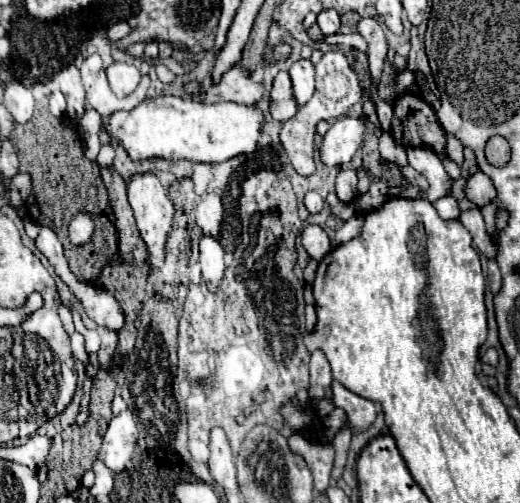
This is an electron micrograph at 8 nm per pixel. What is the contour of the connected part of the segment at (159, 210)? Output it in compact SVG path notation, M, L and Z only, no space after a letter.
M134 173L132 175L132 179L128 181L128 201L134 209L138 231L148 245L152 269L159 269L166 257L166 243L168 243L168 237L174 227L174 217L176 217L174 203L170 201L166 189L162 187L162 183L158 181L158 177L154 173Z

